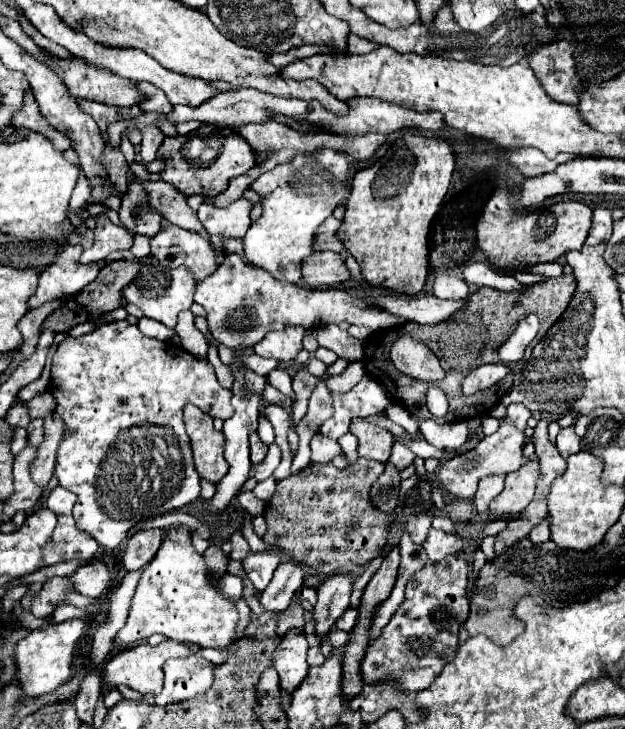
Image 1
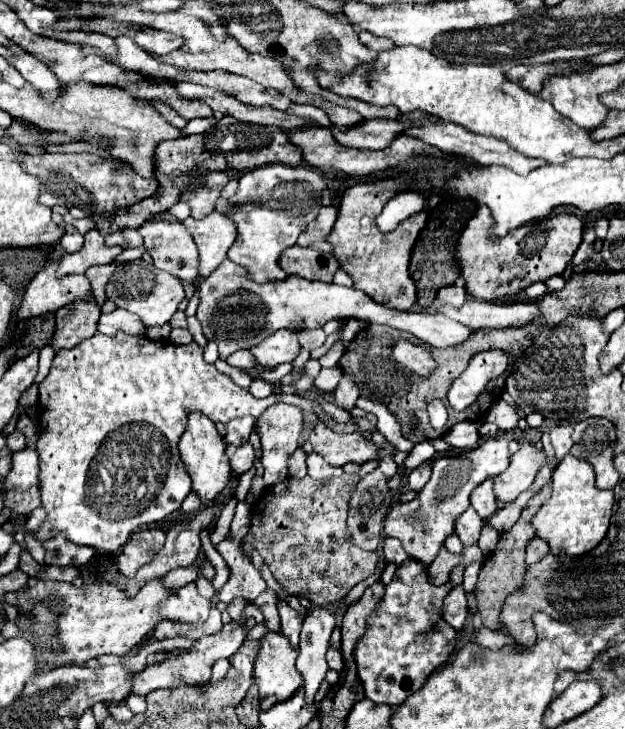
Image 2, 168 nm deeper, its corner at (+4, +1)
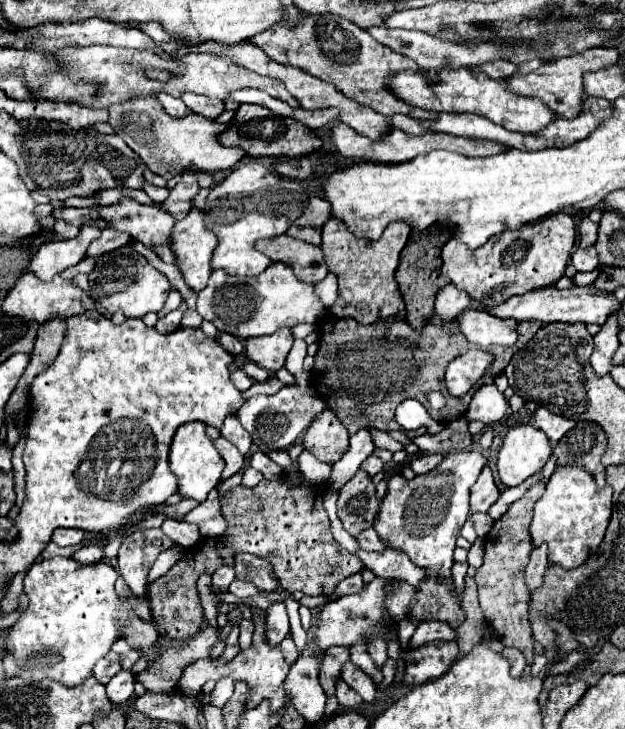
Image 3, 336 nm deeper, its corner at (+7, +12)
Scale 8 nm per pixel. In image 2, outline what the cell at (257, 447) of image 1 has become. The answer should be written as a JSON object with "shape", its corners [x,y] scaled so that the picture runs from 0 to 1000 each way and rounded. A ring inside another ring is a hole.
{"shape":[[[394,605],[394,608],[387,608],[387,610],[365,610],[365,613],[362,613],[362,624],[365,624],[368,638],[371,638],[371,646],[374,646],[378,652],[394,649],[394,646],[403,641],[406,627],[410,627],[410,624],[406,624],[406,613],[403,613],[400,605]]]}

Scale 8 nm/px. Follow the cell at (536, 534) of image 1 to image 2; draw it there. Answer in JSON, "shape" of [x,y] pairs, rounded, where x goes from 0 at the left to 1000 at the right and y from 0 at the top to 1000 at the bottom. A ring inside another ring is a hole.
{"shape":[[[848,739],[845,750],[842,750],[842,772],[858,772],[864,770],[870,761],[877,759],[877,745],[870,739]]]}

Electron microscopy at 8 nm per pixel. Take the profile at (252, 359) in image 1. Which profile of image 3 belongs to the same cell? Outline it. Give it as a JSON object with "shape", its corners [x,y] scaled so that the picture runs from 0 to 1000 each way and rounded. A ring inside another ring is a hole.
{"shape":[[[350,458],[350,469],[354,469],[354,475],[357,475],[366,486],[373,486],[373,488],[382,488],[382,486],[389,483],[389,472],[386,472],[386,466],[382,466],[379,461]]]}

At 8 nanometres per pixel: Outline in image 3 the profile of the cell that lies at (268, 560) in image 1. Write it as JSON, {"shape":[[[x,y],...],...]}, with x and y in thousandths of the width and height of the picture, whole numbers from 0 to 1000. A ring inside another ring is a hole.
{"shape":[[[437,829],[427,845],[424,878],[430,878],[434,886],[446,886],[459,870],[462,870],[462,845],[456,829]]]}

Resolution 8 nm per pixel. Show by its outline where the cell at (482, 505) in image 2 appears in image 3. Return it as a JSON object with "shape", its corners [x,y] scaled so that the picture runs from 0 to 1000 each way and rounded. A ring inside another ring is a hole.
{"shape":[[[782,639],[773,642],[763,661],[754,667],[754,702],[779,702],[786,691],[798,683],[798,669],[792,667],[789,647]]]}

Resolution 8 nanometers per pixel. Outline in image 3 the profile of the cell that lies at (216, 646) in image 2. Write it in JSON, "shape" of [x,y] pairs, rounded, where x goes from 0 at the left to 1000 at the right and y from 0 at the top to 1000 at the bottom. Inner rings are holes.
{"shape":[[[187,922],[178,936],[171,938],[171,955],[178,966],[197,966],[213,955],[213,938],[216,938],[216,927],[210,922]]]}

